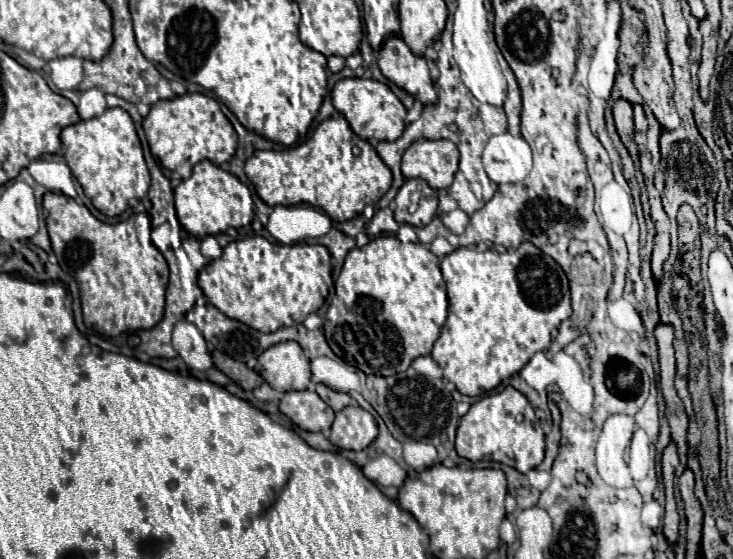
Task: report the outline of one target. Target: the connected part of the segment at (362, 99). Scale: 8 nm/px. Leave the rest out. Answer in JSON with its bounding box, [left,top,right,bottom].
[332,78,406,140]

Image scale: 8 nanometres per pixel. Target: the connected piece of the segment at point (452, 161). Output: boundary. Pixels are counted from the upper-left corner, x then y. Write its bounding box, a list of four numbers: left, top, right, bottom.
[402,140,458,190]

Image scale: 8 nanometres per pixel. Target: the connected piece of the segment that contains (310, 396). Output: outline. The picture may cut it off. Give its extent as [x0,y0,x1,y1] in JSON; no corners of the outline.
[280,390,334,432]

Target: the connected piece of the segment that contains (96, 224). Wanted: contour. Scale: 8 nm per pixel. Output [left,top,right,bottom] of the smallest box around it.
[44,192,168,336]

